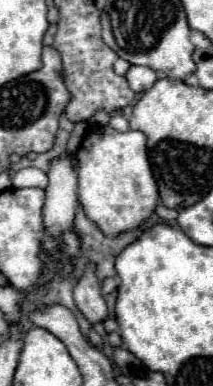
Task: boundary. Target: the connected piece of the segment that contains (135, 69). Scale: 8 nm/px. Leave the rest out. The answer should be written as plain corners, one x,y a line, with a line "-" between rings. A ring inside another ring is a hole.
131,66
125,74
125,80
129,82
133,92
141,94
141,92
147,92
155,84
157,74
151,68
145,68
145,66

